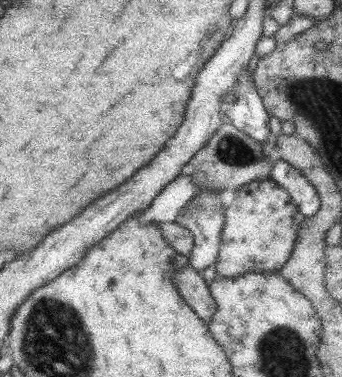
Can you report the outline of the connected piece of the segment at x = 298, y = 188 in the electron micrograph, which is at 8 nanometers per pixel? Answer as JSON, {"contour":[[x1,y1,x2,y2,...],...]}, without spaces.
{"contour":[[281,158,275,160,270,173,270,179,278,182,299,205,300,212,308,218,314,217,321,209,321,196,314,183,299,168]]}

